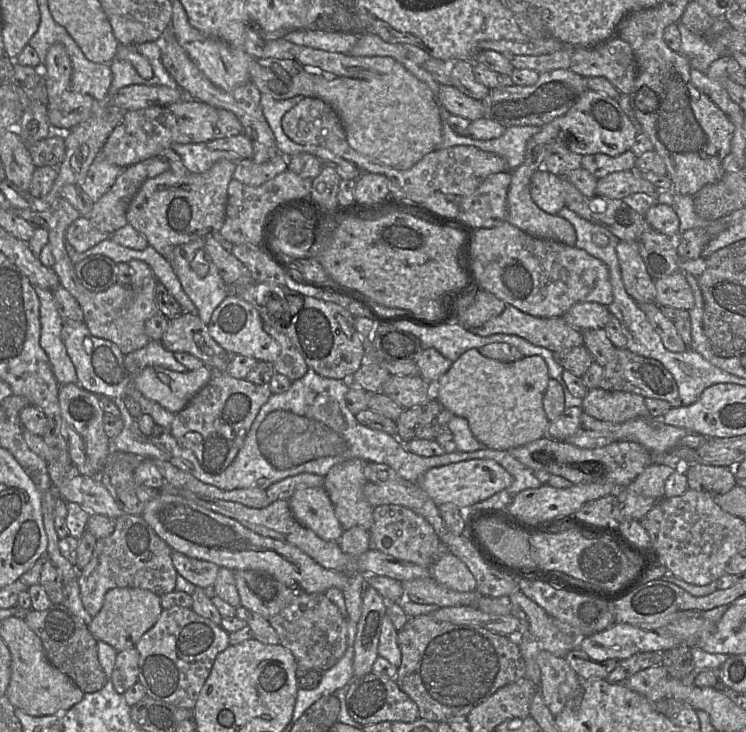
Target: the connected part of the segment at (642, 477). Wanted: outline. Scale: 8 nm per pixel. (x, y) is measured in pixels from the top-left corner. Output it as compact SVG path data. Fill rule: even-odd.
M683 460L675 465L675 469L664 464L652 464L625 488L637 495L661 500L664 498L664 485L667 478L675 470L686 474L688 467L689 464Z

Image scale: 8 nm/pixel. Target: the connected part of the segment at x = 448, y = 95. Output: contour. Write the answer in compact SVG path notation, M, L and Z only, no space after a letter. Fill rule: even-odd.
M440 85L439 100L450 114L461 116L469 121L484 117L481 101L466 96L453 85Z

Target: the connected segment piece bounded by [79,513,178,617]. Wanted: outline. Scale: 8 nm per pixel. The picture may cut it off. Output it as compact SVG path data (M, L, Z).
M121 515L116 519L114 532L97 540L90 562L79 572L81 600L86 611L96 616L106 593L114 588L141 588L158 596L174 591L178 573L172 562L172 551L141 515Z

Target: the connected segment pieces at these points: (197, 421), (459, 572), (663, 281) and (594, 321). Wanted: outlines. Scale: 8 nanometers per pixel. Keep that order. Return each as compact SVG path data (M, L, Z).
M214 372L211 380L191 399L186 407L175 414L170 433L178 444L191 450L201 467L210 474L223 472L235 459L261 407L272 392L269 383L257 385L246 379L231 377L225 372Z
M450 551L442 553L430 567L437 582L459 592L476 590L477 582L467 565Z
M677 271L654 281L655 302L660 307L672 307L690 310L694 307L695 299L685 275Z
M581 302L574 304L562 317L572 327L584 331L604 328L610 316L607 306Z

